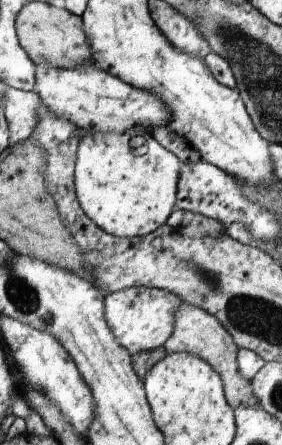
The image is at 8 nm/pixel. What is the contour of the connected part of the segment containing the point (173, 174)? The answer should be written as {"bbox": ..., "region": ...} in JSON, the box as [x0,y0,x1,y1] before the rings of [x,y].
{"bbox":[76,126,179,238],"region":[[[135,126],[125,133],[97,132],[84,137],[76,159],[76,195],[83,211],[109,235],[120,238],[145,237],[167,224],[174,212],[179,191],[179,157],[166,151],[146,127]]]}

